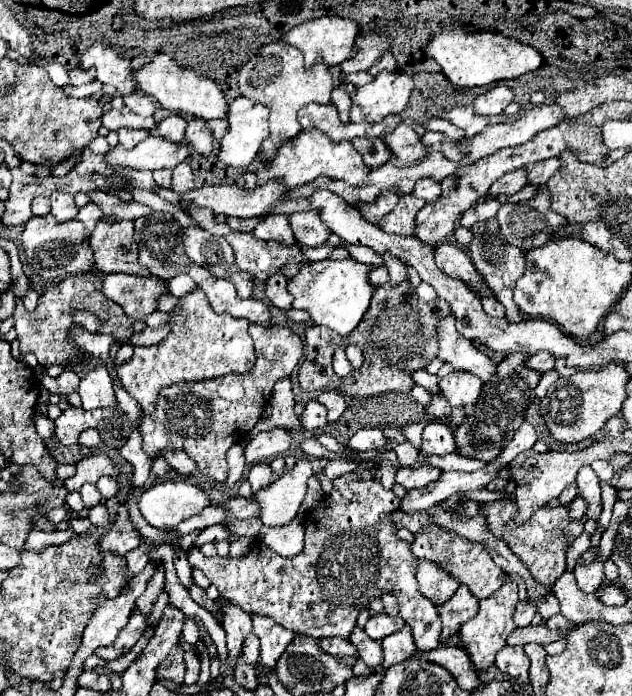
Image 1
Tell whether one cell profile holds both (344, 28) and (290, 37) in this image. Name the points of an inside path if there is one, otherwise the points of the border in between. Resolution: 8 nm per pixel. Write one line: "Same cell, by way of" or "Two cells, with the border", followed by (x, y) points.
Same cell, by way of (318, 40)

